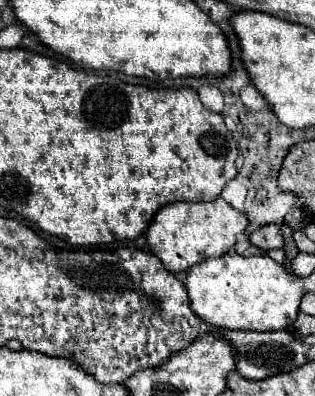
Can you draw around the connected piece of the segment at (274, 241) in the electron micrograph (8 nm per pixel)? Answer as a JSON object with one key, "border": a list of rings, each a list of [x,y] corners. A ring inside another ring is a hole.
{"border":[[[267,224],[267,226],[259,228],[259,230],[255,230],[255,232],[249,236],[249,240],[251,240],[257,248],[261,248],[261,250],[283,248],[283,234],[281,234],[279,226],[275,226],[275,224]]]}

